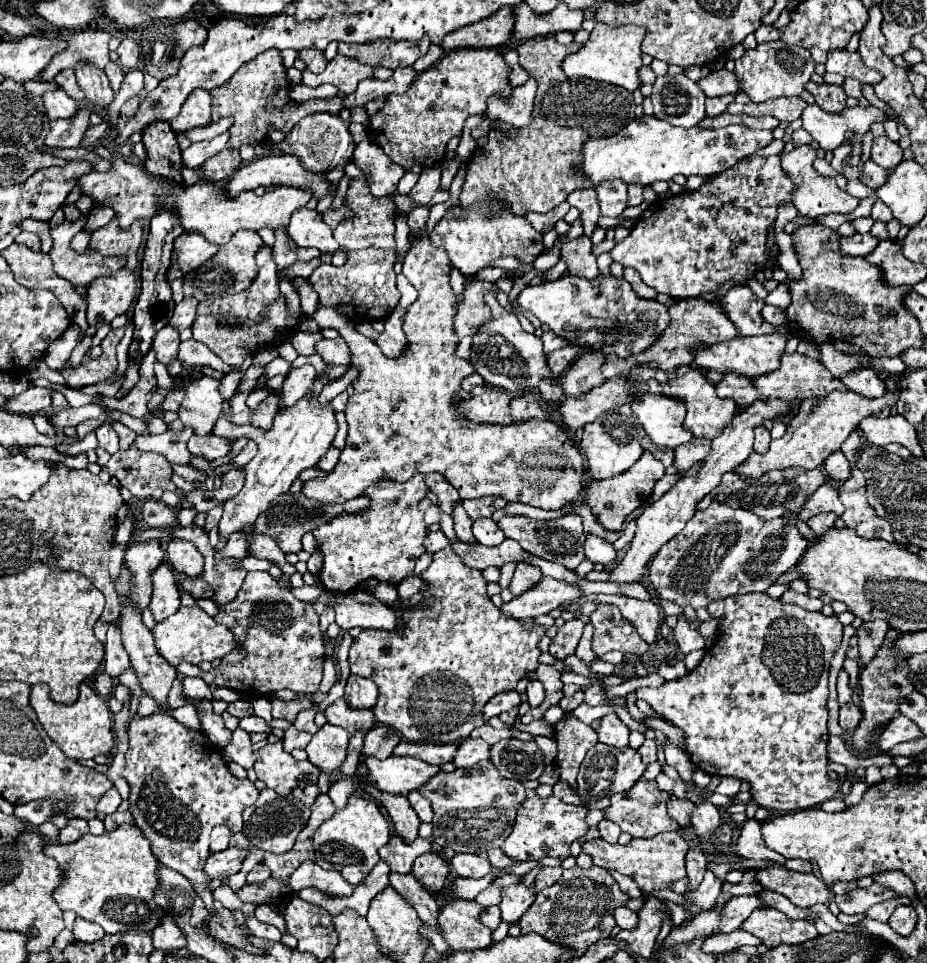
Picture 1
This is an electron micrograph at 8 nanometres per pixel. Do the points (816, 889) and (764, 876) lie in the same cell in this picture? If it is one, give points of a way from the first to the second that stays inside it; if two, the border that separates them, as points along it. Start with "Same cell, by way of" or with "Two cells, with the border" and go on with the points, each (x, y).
Same cell, by way of (805, 885)

